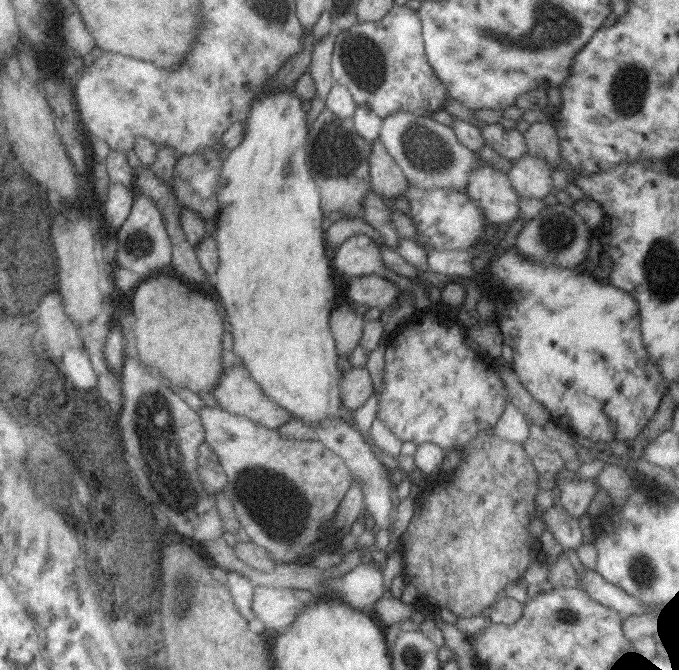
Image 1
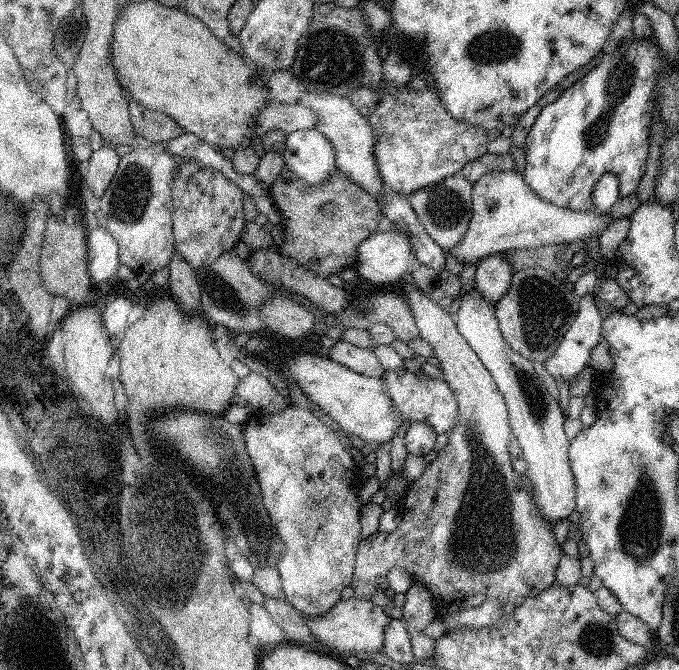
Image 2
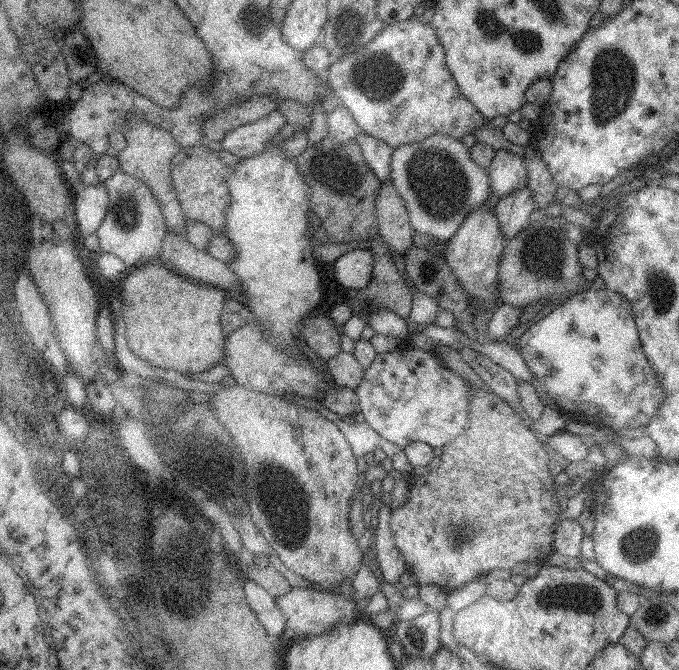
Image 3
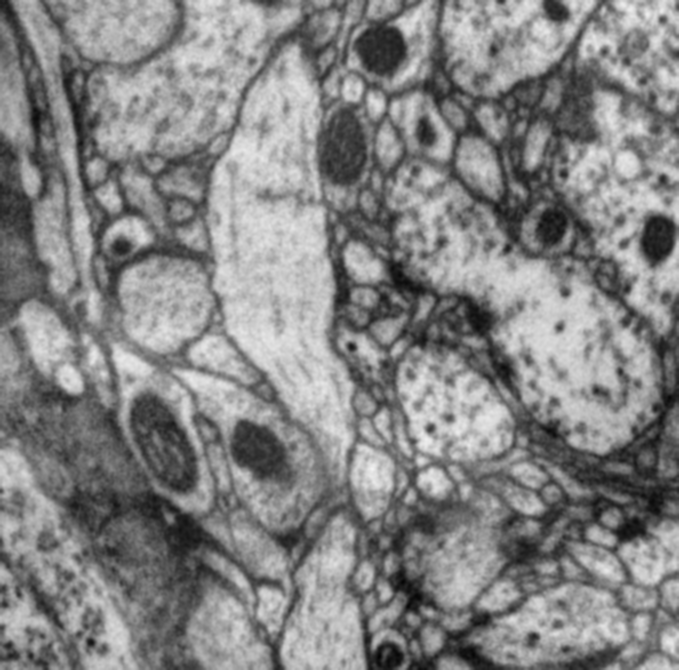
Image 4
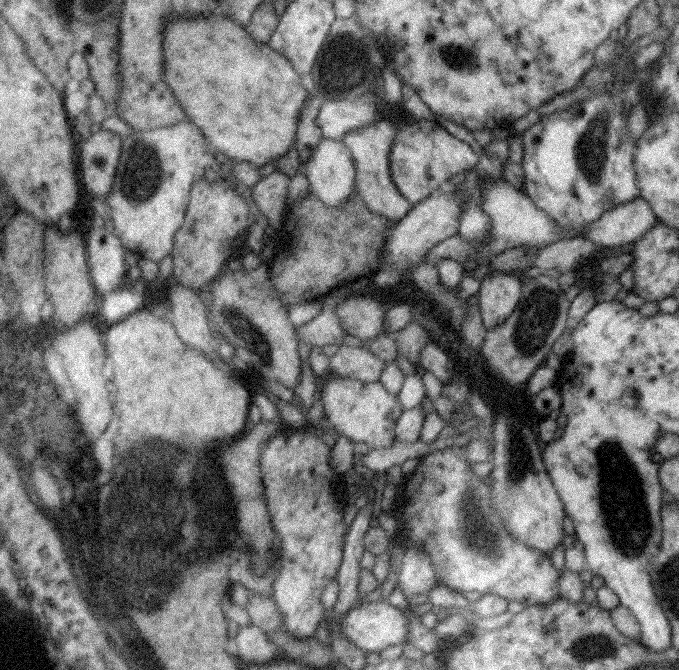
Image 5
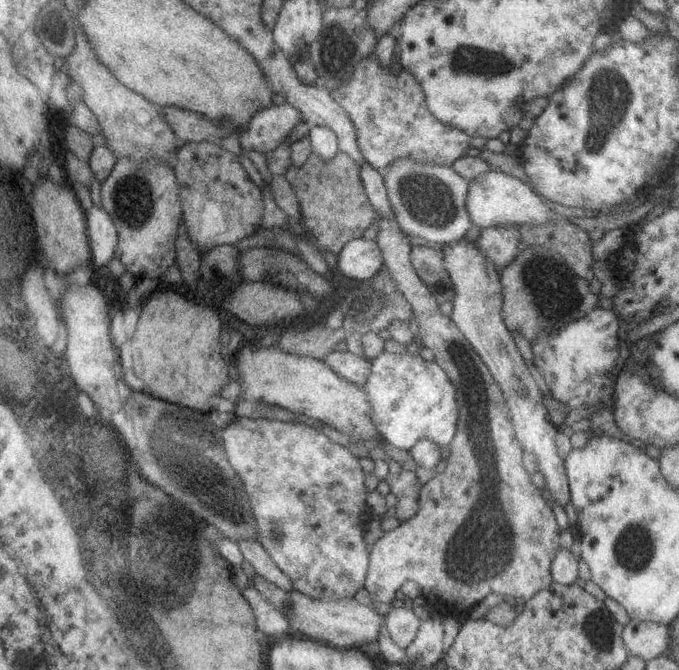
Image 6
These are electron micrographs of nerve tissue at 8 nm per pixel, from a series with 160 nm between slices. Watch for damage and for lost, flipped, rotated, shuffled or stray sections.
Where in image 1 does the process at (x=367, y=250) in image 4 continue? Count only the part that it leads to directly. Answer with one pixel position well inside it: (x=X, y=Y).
(x=360, y=255)

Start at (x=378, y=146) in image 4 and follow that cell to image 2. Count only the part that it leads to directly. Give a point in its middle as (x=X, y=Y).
(x=463, y=526)

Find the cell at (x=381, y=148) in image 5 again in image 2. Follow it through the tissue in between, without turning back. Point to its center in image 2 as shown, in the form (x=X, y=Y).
(x=340, y=120)

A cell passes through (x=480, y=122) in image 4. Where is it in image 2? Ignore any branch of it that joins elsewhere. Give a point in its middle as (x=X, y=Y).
(x=504, y=213)

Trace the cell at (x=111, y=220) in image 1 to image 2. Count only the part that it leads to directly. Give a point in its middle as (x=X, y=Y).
(x=104, y=251)

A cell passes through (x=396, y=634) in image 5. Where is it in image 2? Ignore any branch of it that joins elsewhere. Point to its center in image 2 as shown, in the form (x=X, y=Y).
(x=354, y=625)

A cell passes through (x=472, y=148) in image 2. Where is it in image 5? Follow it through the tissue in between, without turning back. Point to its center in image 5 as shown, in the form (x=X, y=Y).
(x=426, y=151)

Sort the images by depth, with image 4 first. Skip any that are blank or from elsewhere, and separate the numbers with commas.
4, 1, 3, 6, 2, 5

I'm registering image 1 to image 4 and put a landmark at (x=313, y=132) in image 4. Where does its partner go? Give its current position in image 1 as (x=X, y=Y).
(x=307, y=133)

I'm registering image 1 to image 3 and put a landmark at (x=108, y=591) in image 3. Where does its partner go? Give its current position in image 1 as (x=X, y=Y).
(x=111, y=610)

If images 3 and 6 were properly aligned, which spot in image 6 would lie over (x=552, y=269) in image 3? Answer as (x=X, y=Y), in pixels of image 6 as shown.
(x=553, y=275)

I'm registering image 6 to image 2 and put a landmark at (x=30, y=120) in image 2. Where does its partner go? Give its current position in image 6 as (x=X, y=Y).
(x=13, y=101)

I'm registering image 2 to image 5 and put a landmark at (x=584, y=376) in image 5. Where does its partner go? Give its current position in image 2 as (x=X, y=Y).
(x=605, y=372)

